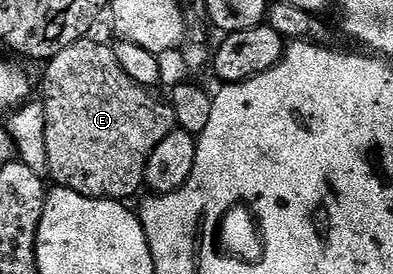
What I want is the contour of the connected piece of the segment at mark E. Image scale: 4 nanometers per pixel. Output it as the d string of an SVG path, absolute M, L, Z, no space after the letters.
M93 38L77 39L73 45L67 46L61 53L47 61L44 72L44 98L42 105L44 107L44 117L46 118L46 162L48 163L48 176L53 185L69 188L78 194L82 194L86 198L94 198L95 200L119 200L121 202L131 201L131 196L135 194L139 188L145 187L144 175L146 174L146 162L150 158L150 154L154 154L154 146L158 146L158 142L162 142L162 138L166 138L166 134L177 131L176 119L174 118L174 110L168 105L167 99L160 100L155 95L155 91L138 86L138 82L134 82L134 78L130 78L130 74L126 74L126 70L122 70L122 66L118 66L118 62L114 58L111 47L106 43L99 44Z

